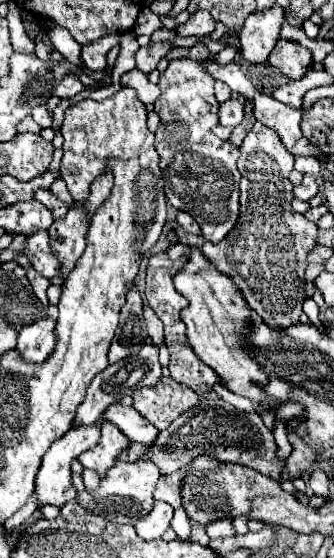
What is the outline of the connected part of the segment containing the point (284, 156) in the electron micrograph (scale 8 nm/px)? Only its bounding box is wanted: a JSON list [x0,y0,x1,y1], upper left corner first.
[204,121,318,327]

